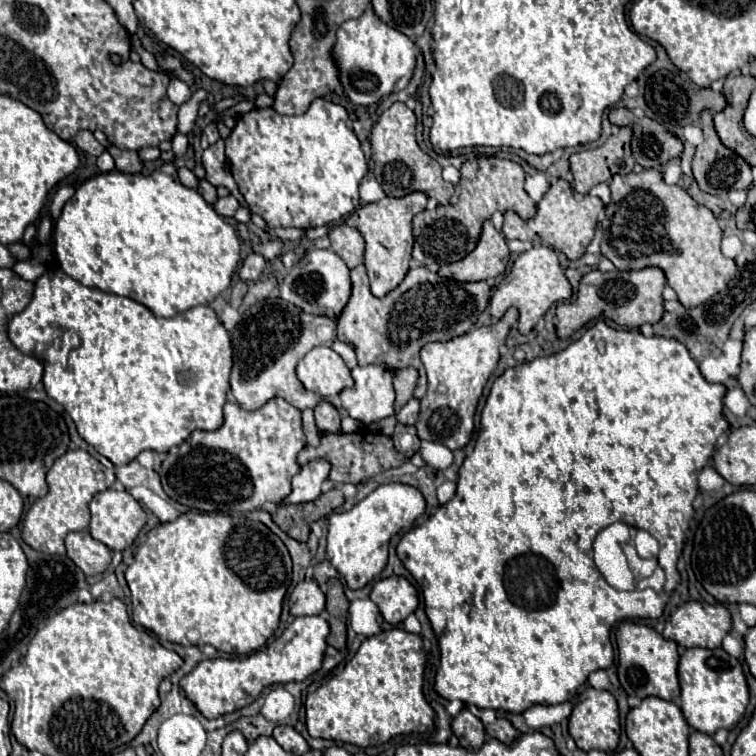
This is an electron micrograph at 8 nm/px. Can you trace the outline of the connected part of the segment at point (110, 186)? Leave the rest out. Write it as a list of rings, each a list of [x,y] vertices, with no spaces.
[[[163,163],[151,173],[101,173],[87,179],[65,203],[53,233],[55,253],[61,269],[87,287],[135,299],[157,317],[175,317],[197,305],[211,303],[221,295],[239,263],[239,237],[215,209],[203,201],[195,189],[181,185],[177,167]]]

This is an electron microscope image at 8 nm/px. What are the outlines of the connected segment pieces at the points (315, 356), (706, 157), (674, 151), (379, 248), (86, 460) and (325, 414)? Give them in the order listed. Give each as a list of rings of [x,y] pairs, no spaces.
[[[313,347],[297,363],[297,377],[305,389],[331,399],[337,399],[341,389],[353,387],[351,371],[331,347]]]
[[[709,111],[701,113],[701,129],[705,135],[705,141],[697,147],[695,157],[693,157],[693,177],[699,185],[701,191],[715,195],[715,197],[725,197],[731,189],[749,189],[751,187],[751,167],[731,149],[723,147],[723,143],[719,141],[715,129],[713,129],[713,119]]]
[[[613,107],[609,111],[609,121],[613,125],[627,125],[633,129],[631,151],[639,165],[645,169],[659,167],[669,159],[675,159],[683,151],[679,137],[669,133],[661,123],[649,117],[635,117],[625,107]]]
[[[409,193],[405,197],[383,197],[381,201],[363,205],[355,213],[349,215],[347,225],[359,229],[361,235],[365,237],[365,261],[363,263],[367,267],[371,293],[375,297],[385,297],[407,275],[411,249],[413,249],[411,219],[415,213],[423,211],[425,205],[427,205],[425,193]]]
[[[75,449],[61,455],[47,473],[49,493],[37,499],[23,517],[21,537],[35,551],[45,551],[51,555],[63,555],[63,539],[71,531],[83,531],[89,527],[89,501],[95,493],[109,489],[116,481],[114,469],[101,465],[87,451]]]
[[[321,401],[317,407],[315,407],[315,423],[319,427],[321,433],[329,435],[329,433],[337,433],[339,427],[341,427],[341,417],[339,417],[339,411],[329,405],[327,401]]]

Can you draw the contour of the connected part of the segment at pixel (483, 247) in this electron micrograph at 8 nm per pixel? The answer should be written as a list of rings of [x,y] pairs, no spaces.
[[[491,219],[483,223],[477,247],[461,261],[441,265],[439,275],[455,281],[485,281],[505,271],[509,263],[509,249],[505,237],[493,227]]]

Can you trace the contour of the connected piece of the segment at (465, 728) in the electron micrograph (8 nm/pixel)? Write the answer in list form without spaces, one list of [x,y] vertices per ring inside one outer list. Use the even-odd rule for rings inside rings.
[[[461,709],[461,713],[453,717],[451,727],[459,745],[465,749],[481,749],[485,743],[485,725],[469,709]]]

